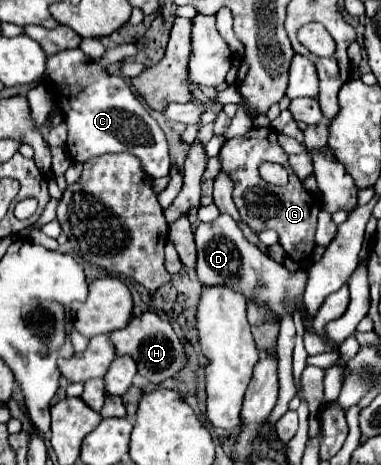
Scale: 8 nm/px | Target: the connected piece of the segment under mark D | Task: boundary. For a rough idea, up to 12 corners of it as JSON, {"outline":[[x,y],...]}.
{"outline":[[230,215],[200,223],[198,279],[292,313],[308,273],[248,243]]}

